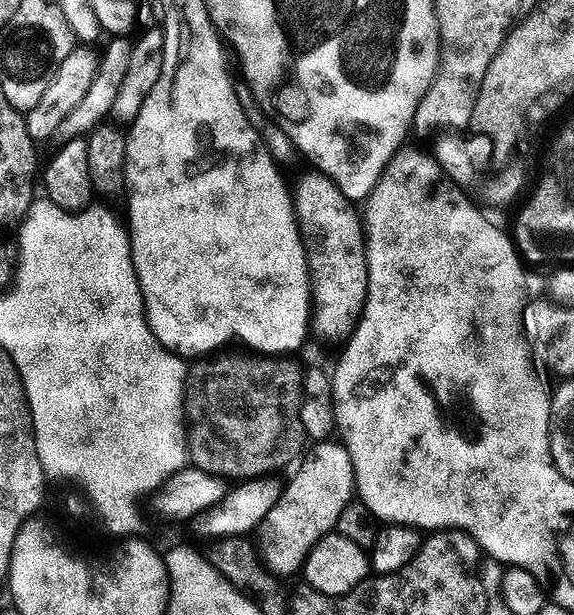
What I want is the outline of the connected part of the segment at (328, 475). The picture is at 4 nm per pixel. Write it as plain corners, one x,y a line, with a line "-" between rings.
329,439
315,442
310,453
299,462
300,470
281,488
278,503
266,511
259,529
255,530
254,541
258,546
260,560
281,579
291,573
299,574
304,560
314,543
325,534
333,532
343,507
349,504
355,492
353,463
349,452
341,442

